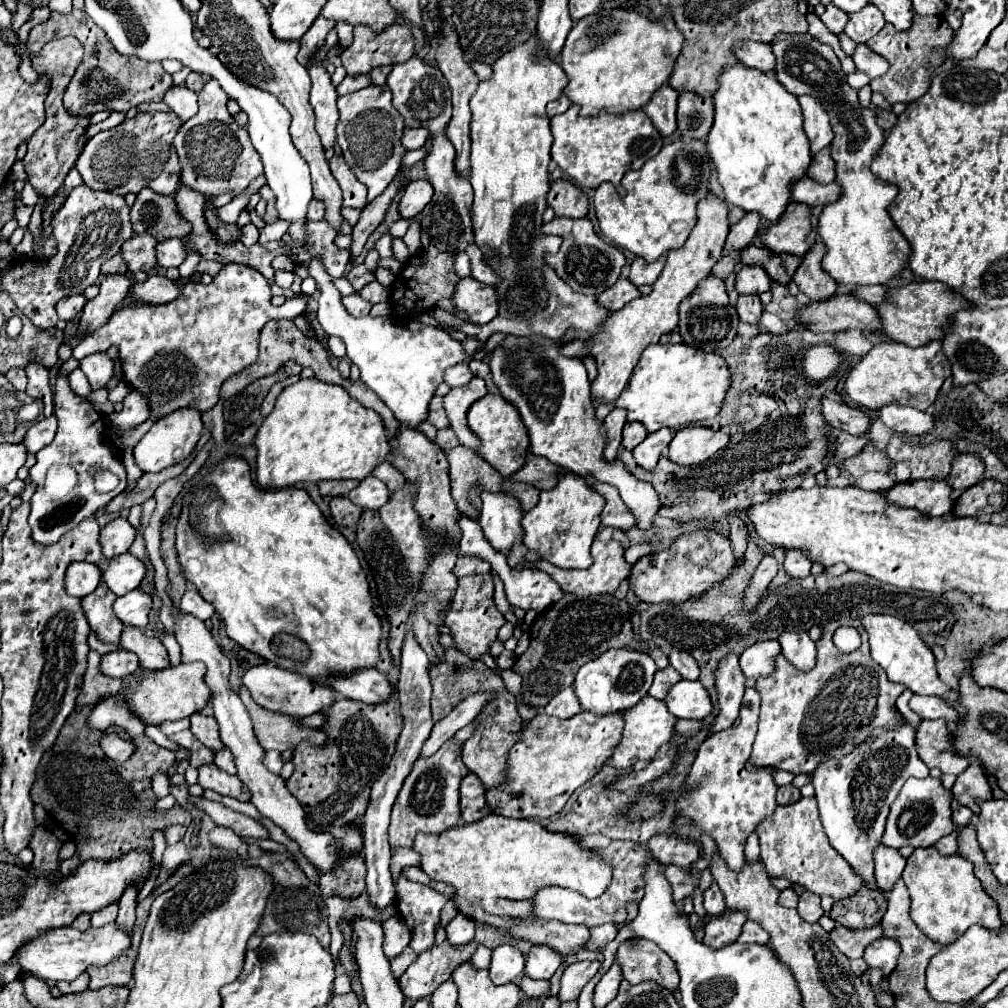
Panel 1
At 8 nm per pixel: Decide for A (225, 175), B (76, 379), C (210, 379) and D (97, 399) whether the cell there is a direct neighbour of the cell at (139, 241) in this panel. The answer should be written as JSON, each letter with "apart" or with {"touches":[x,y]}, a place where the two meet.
{"A":"apart","B":"apart","C":"apart","D":"apart"}

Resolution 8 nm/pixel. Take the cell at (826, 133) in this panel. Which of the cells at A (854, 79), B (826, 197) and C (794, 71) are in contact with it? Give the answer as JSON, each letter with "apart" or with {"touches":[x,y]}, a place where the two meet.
{"A":"apart","B":"apart","C":{"touches":[825,112]}}

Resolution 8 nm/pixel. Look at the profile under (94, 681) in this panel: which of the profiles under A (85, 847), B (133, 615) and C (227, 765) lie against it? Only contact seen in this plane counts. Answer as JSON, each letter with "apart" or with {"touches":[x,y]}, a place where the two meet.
{"A":{"touches":[85,703]},"B":"apart","C":"apart"}

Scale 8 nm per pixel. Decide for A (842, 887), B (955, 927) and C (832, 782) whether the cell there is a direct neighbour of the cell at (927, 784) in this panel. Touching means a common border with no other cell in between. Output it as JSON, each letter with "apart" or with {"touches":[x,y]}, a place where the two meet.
{"A":"apart","B":{"touches":[924,847]},"C":{"touches":[895,799]}}

